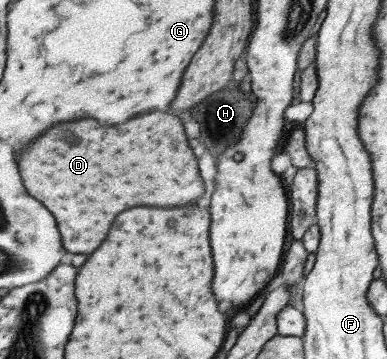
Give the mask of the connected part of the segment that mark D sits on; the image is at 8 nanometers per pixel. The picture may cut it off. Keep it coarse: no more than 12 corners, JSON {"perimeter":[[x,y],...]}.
{"perimeter":[[179,117],[47,129],[18,157],[69,256],[203,195]]}

